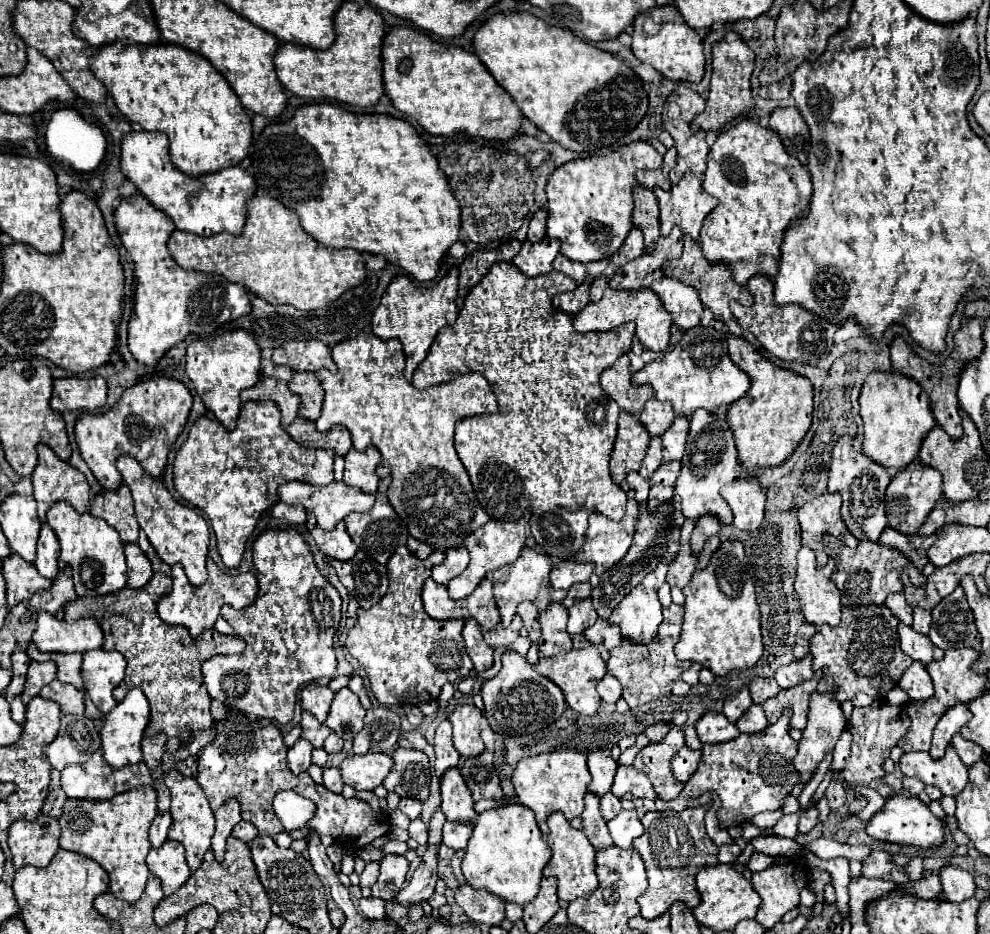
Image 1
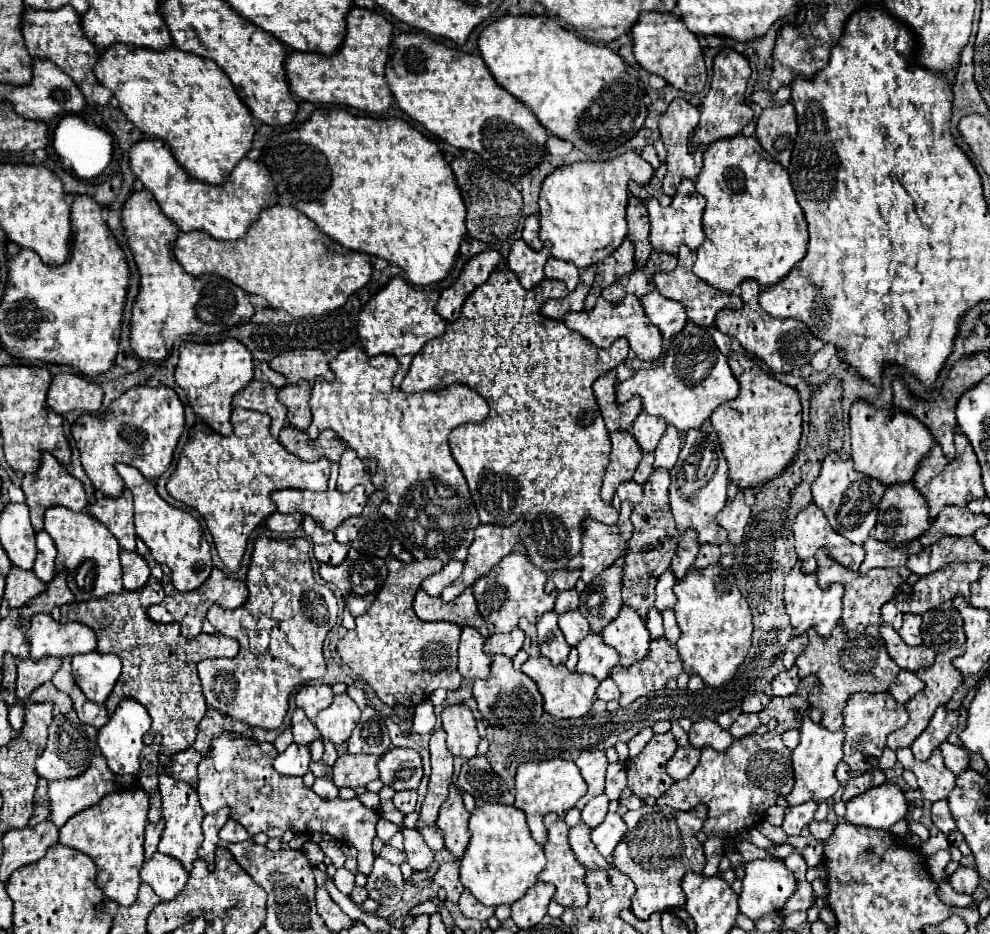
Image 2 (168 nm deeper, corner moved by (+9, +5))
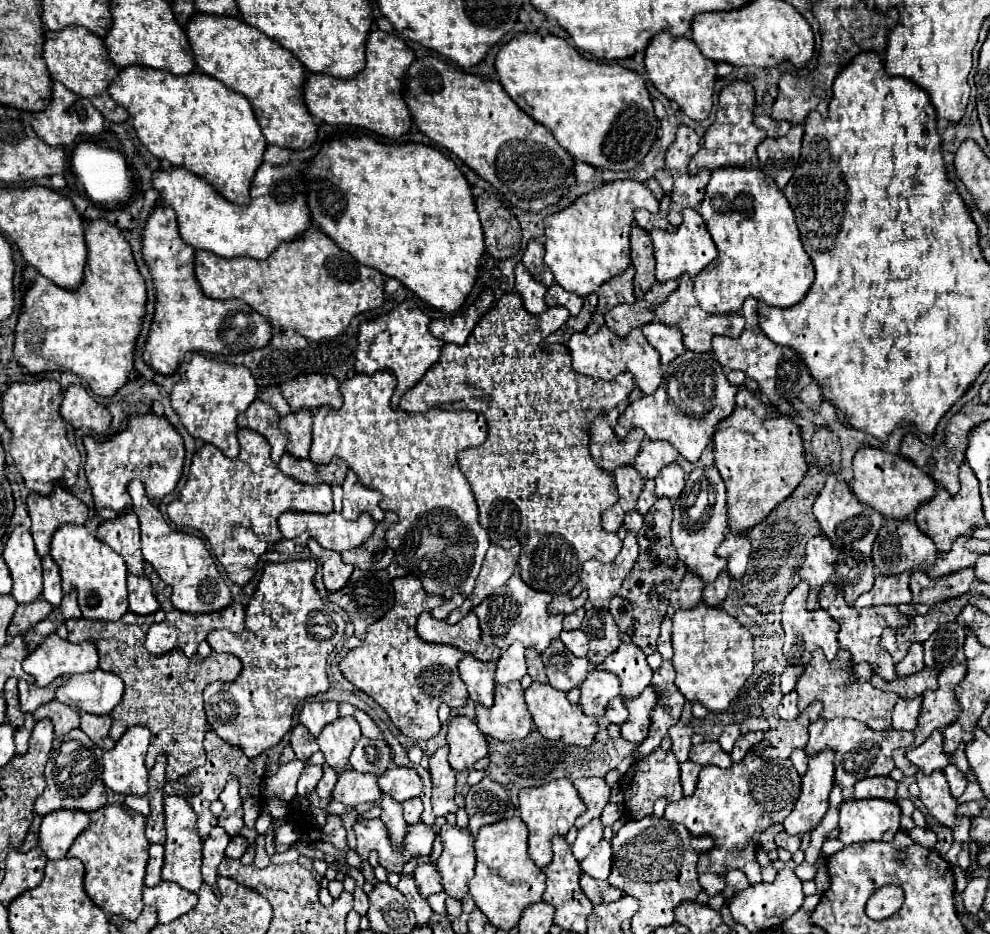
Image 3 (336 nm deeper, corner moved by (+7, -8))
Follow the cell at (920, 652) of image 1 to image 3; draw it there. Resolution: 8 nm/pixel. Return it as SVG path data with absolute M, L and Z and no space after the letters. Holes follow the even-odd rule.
M922 673L918 675L912 675L912 677L898 677L894 681L884 681L882 677L878 675L872 675L870 683L880 689L880 691L892 691L900 697L906 697L906 699L914 699L914 697L920 697L926 689L936 689L936 683L926 683L926 679L922 677Z

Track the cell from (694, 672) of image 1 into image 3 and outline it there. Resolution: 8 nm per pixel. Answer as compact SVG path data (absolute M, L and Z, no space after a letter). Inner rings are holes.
M686 701L680 721L670 728L672 753L676 755L676 759L680 763L688 761L688 753L690 753L690 747L692 747L692 735L694 735L694 731L690 729L690 719L692 719L692 703Z

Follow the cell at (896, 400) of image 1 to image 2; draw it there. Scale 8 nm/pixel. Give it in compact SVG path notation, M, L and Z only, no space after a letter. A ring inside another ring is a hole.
M856 400L850 408L850 442L854 468L882 484L910 482L918 462L934 446L934 438L918 418L894 408L876 408L866 400Z

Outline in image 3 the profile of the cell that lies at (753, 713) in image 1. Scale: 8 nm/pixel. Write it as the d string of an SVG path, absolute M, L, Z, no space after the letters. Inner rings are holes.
M754 731L754 733L740 735L738 741L736 741L736 745L734 745L734 751L730 753L732 761L734 761L734 763L742 761L742 759L746 757L746 753L748 753L756 743L760 743L760 741L762 741L762 731Z

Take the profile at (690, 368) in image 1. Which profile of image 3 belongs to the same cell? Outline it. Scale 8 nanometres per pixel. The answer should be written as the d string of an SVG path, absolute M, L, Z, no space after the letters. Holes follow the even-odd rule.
M686 351L686 353L682 353L680 357L676 357L668 365L668 369L664 371L664 381L656 389L654 395L650 395L650 397L644 395L638 401L632 401L626 407L626 411L620 415L618 425L616 425L614 431L616 431L616 435L620 435L620 439L624 439L628 435L628 431L638 427L638 429L642 429L648 435L648 439L652 439L652 441L668 441L672 447L676 447L676 451L686 461L696 463L700 459L702 451L706 449L706 445L712 441L716 425L734 411L734 397L736 397L736 393L738 393L738 389L728 383L724 369L716 363L712 353L698 355L698 353Z

